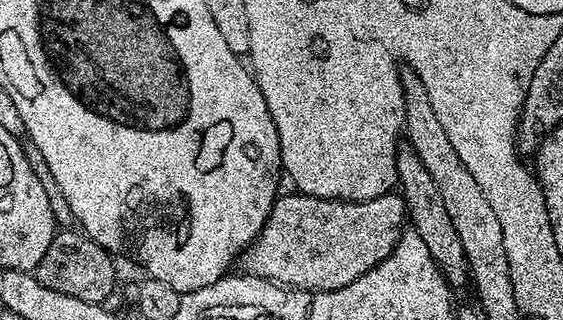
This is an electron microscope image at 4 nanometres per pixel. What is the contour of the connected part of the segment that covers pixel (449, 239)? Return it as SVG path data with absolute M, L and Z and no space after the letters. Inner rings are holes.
M404 143L396 151L396 180L398 182L398 192L404 199L407 220L414 231L418 231L434 263L444 274L449 286L467 286L470 281L468 272L468 260L466 251L462 251L462 243L458 239L458 231L454 231L454 222L446 212L446 203L442 203L442 194L438 192L438 187L434 184L434 179L430 179L430 173L422 164L422 159L413 151L412 146Z

